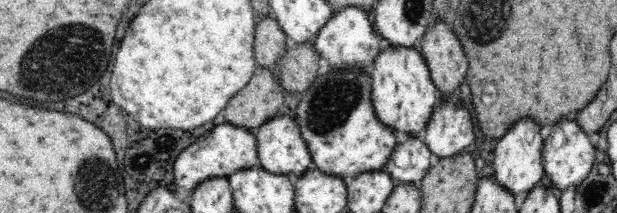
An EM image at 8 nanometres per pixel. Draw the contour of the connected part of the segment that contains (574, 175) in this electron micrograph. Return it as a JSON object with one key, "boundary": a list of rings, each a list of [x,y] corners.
{"boundary":[[[572,117],[572,119],[564,119],[564,121],[554,123],[550,134],[545,139],[542,152],[545,179],[557,189],[559,195],[572,185],[575,190],[586,179],[586,175],[592,169],[596,150],[588,136],[583,129],[580,129],[577,121]]]}

